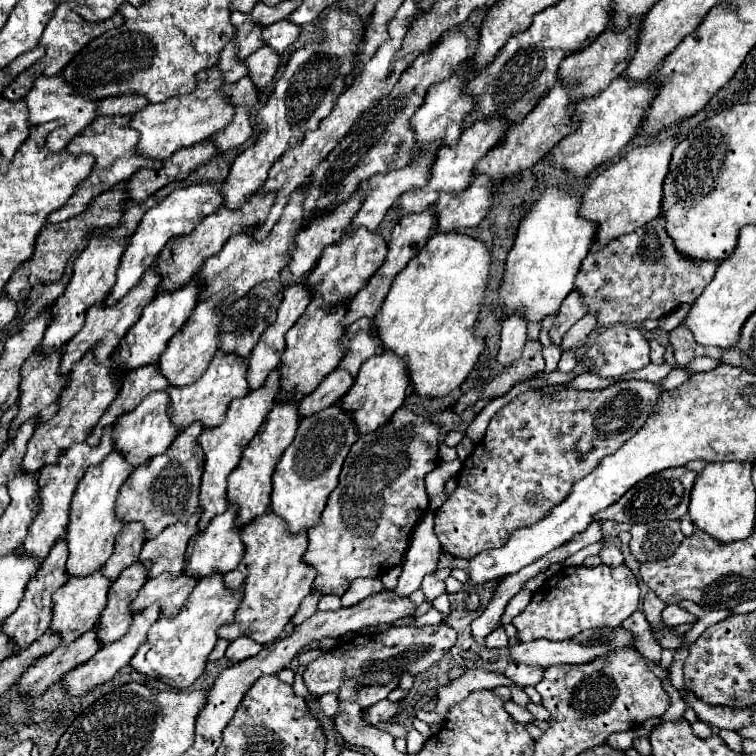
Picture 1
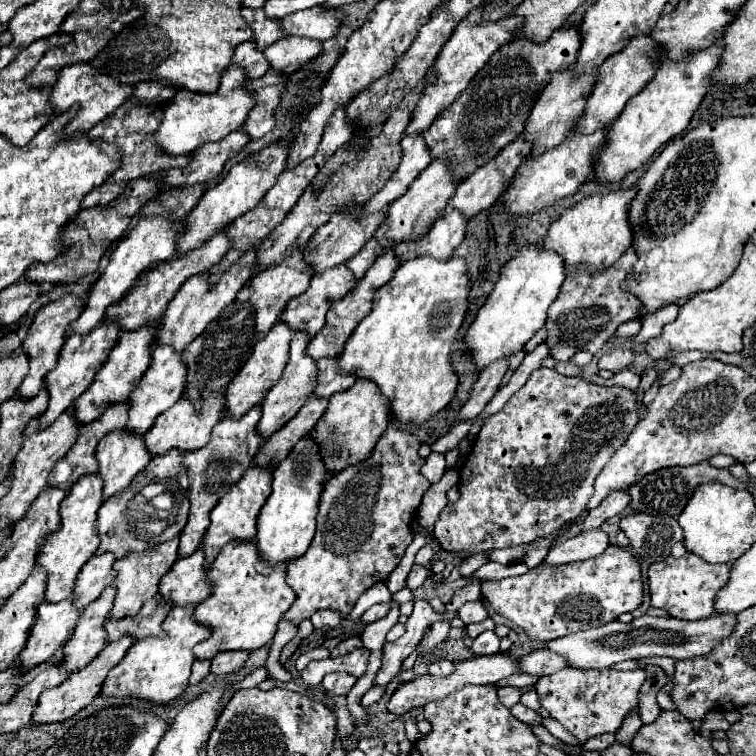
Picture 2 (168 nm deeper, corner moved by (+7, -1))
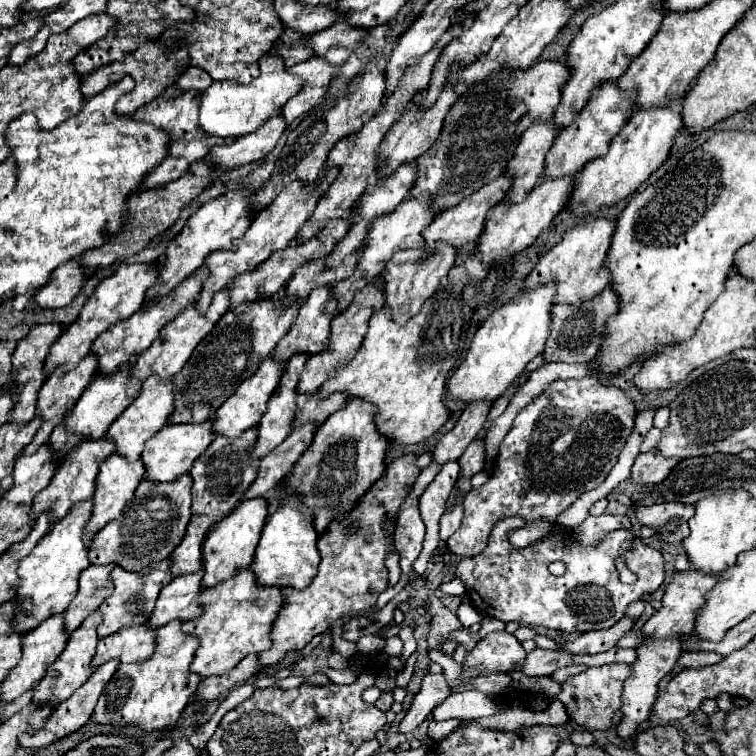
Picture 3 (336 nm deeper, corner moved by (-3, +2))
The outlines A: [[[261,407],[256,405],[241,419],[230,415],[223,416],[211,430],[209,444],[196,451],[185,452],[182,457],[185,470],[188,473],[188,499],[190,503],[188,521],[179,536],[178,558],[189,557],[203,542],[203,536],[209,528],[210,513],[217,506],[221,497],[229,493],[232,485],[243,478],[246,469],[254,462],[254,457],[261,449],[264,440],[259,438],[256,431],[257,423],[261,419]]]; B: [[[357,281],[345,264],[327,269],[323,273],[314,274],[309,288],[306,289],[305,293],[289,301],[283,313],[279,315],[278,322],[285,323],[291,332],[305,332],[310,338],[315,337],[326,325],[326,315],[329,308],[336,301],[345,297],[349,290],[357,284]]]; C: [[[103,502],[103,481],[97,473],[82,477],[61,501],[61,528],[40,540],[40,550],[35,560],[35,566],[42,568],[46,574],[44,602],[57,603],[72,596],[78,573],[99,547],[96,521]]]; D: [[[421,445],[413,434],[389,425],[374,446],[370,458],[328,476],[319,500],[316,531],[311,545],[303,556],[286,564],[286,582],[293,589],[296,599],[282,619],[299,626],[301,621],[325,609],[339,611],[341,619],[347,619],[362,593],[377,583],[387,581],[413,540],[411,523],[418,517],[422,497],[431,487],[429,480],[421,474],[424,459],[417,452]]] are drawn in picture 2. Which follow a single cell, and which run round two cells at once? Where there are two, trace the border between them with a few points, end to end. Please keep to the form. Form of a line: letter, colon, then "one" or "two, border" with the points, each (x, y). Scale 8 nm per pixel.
A: one
B: one
C: one
D: one

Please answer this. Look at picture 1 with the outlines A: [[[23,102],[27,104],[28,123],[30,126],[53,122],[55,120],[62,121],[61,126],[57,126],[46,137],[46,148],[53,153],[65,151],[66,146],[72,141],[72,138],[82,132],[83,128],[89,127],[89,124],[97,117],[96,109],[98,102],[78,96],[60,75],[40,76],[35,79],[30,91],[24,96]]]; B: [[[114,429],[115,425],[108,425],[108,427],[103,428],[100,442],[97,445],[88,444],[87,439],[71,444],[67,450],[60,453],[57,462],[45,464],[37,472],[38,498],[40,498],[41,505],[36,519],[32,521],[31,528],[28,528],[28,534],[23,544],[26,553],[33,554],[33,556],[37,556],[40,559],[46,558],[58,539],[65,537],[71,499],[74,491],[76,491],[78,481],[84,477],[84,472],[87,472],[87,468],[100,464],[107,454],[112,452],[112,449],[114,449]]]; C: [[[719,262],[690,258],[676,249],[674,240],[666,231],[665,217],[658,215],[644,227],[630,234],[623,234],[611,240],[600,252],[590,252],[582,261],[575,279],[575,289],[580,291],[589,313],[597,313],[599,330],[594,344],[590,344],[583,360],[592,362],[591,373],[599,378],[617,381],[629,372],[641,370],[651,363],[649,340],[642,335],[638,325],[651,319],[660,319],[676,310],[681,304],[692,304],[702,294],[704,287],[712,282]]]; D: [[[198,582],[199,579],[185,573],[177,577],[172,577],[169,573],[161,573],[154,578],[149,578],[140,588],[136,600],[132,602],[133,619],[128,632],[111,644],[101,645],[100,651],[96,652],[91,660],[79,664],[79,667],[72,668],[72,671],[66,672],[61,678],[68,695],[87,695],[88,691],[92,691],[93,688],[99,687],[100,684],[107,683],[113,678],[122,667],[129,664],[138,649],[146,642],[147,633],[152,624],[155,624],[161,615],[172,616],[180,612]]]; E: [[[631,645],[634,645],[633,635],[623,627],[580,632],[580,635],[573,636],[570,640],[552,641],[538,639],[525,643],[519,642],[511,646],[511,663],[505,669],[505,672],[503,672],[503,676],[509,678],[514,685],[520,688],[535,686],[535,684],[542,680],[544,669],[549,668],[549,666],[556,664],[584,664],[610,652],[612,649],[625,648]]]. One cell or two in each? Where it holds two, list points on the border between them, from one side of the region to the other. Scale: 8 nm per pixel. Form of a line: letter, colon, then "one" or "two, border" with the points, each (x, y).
A: one
B: one
C: two, border (636, 326), (616, 323), (599, 330)
D: two, border (133, 613), (136, 610), (142, 610), (154, 602), (160, 609), (161, 614)
E: two, border (511, 663), (539, 665), (545, 668)

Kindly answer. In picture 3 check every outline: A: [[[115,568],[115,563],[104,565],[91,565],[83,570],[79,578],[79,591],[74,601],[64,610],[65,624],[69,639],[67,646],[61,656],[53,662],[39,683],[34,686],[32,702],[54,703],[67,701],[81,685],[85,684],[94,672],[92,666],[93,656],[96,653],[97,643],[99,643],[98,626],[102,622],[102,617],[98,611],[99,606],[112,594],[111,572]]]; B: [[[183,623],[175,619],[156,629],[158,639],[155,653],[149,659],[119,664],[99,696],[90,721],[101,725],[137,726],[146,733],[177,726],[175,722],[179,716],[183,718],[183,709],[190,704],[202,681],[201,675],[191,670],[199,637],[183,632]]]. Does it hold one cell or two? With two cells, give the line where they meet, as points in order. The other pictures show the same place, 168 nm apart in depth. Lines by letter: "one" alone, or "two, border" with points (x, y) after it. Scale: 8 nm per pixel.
A: two, border (97, 611), (93, 611), (69, 633)
B: one

